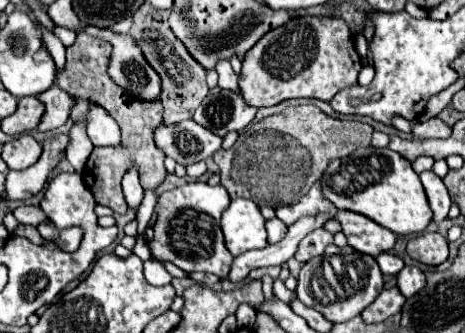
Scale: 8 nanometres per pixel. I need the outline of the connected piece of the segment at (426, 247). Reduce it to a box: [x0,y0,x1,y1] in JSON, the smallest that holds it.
[407,233,449,265]

